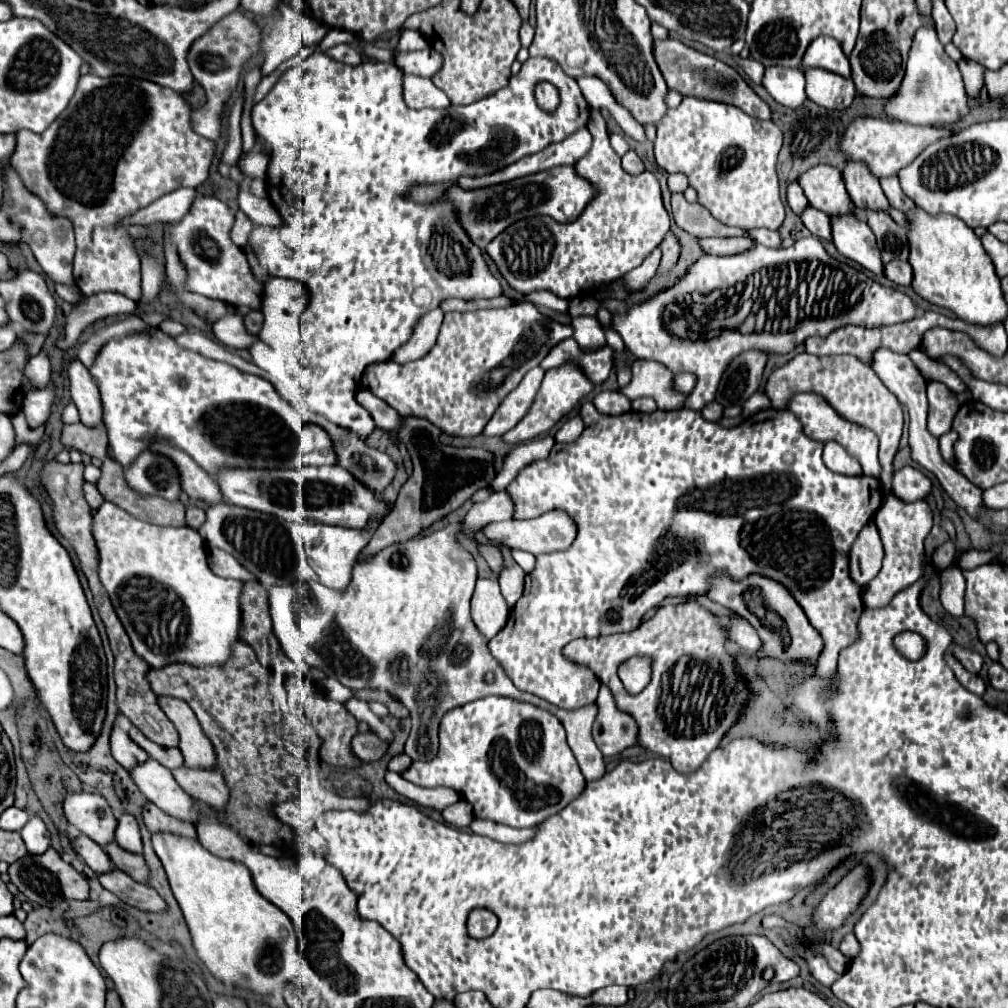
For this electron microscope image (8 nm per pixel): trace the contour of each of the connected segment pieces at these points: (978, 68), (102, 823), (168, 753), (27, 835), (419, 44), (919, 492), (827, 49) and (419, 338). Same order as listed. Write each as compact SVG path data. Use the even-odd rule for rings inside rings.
M961 58L959 60L959 70L963 74L963 80L965 80L965 90L967 90L967 96L969 98L979 98L981 94L981 88L985 86L985 68L973 60L967 60L967 58Z
M69 794L63 802L65 816L73 828L95 840L99 846L107 846L115 840L117 818L113 810L99 794Z
M135 726L129 730L129 736L155 760L159 760L163 766L167 768L179 768L183 766L183 754L179 748L165 748L165 746L157 746L155 742L151 742L149 738L145 738L141 734L141 730L137 730Z
M33 814L29 824L21 828L21 838L31 854L43 854L49 848L49 830L37 814Z
M403 30L395 52L411 52L411 50L425 50L425 48L429 48L429 42L425 42L425 38L417 30Z
M903 466L891 476L891 492L903 502L927 500L931 496L931 480L913 466Z
M829 36L815 38L809 44L809 50L805 50L805 58L801 60L803 70L805 68L823 68L829 72L837 72L841 76L851 76L849 60L843 54L839 42Z
M441 308L427 312L425 318L421 318L421 322L417 324L413 338L394 352L392 360L399 364L405 364L413 362L413 360L421 358L425 352L429 352L429 348L433 348L433 344L437 342L441 322L443 322Z

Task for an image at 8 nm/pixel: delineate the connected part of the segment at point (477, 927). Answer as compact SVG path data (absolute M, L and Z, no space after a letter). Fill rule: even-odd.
M475 908L467 918L467 930L473 938L487 938L497 928L497 916L485 908Z

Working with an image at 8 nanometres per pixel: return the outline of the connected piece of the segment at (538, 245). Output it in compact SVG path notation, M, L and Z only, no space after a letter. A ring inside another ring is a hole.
M591 110L591 120L587 128L593 134L593 148L589 150L585 158L581 158L575 164L575 170L579 176L587 178L589 182L597 186L597 196L589 202L583 214L577 220L567 222L567 224L559 224L549 216L525 218L525 220L511 224L505 232L495 236L487 246L487 254L495 260L499 272L519 292L551 290L557 296L571 298L571 296L597 290L599 286L609 284L617 280L619 276L625 276L631 268L637 268L647 258L647 252L651 252L657 246L657 242L661 242L665 232L669 230L671 218L663 206L661 186L655 174L647 170L643 174L631 176L621 168L619 156L609 146L609 132L607 132L605 120L599 110Z

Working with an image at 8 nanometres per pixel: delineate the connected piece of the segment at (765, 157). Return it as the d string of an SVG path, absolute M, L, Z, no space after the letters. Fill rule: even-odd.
M683 96L681 104L673 110L667 110L661 122L657 124L655 138L655 158L657 164L671 172L683 172L689 178L689 184L697 190L697 200L703 204L717 220L727 226L737 228L769 228L777 230L785 218L785 208L779 198L779 184L775 162L781 148L783 136L781 130L771 120L757 120L745 114L741 108L721 104L715 100Z

